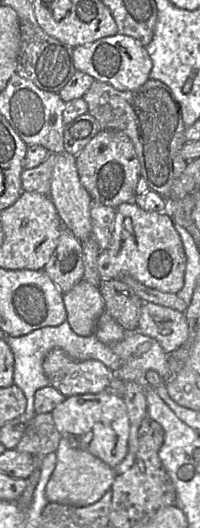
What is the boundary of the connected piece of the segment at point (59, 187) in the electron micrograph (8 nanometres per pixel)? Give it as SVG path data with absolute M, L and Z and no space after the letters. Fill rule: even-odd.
M67 152L56 155L48 194L59 219L80 241L92 237L90 194L80 182L75 157Z

